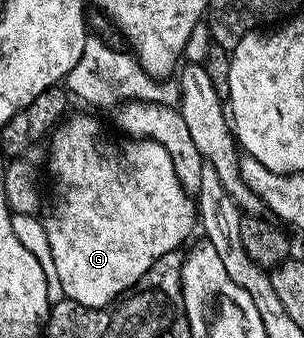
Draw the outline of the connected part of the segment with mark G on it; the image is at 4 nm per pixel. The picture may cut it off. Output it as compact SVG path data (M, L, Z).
M73 114L64 117L50 135L50 138L52 137L51 150L49 146L49 153L45 158L45 170L46 173L51 173L51 203L48 206L46 203L41 221L45 228L45 236L49 240L49 252L53 252L53 268L61 280L62 297L89 308L101 308L114 302L119 295L126 294L131 287L137 284L137 280L141 280L141 276L145 276L145 272L149 272L149 268L153 268L153 264L158 258L165 256L165 252L173 252L182 247L181 244L190 236L191 229L194 226L196 229L197 202L192 195L188 194L187 189L181 184L181 180L177 180L177 168L173 166L173 156L169 156L169 152L161 143L154 142L151 138L130 136L124 137L122 139L124 142L118 142L117 139L110 138L103 131L102 124L93 115Z

